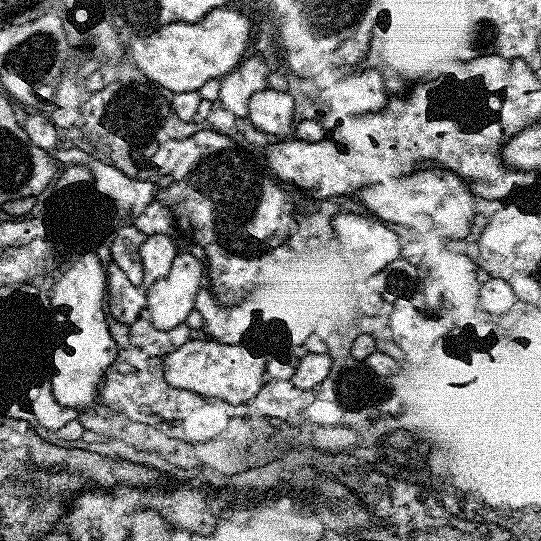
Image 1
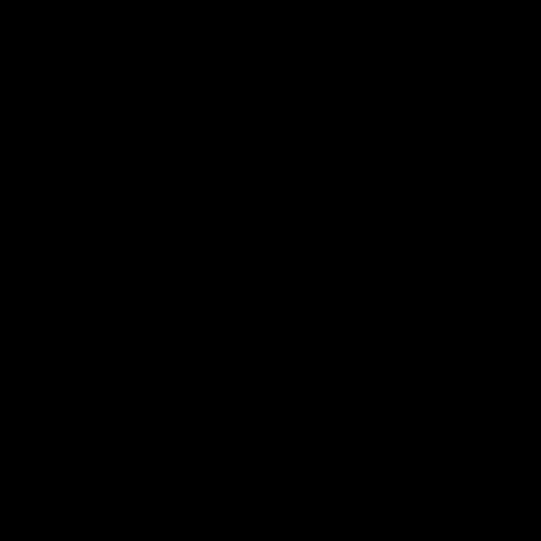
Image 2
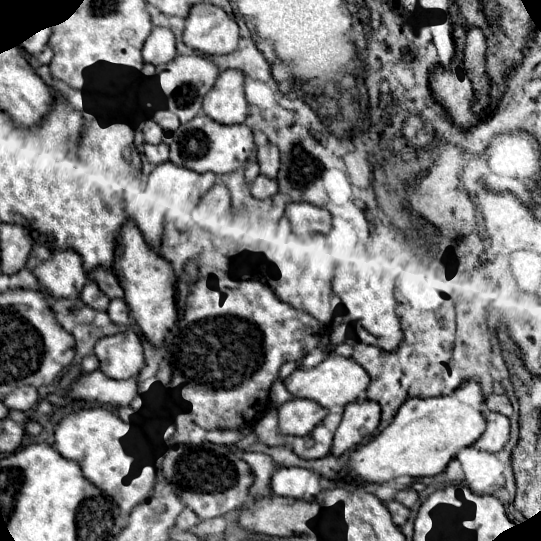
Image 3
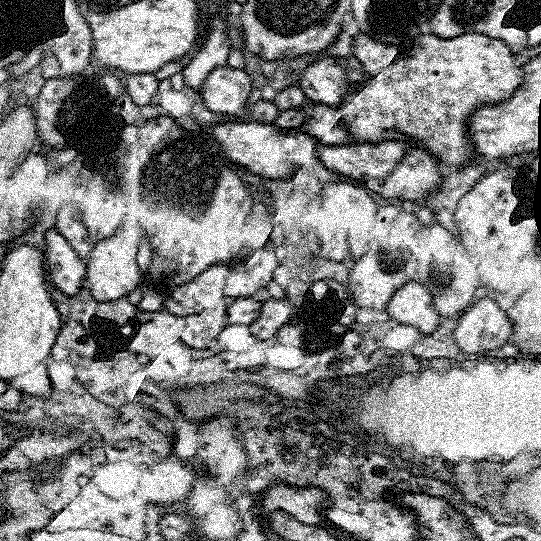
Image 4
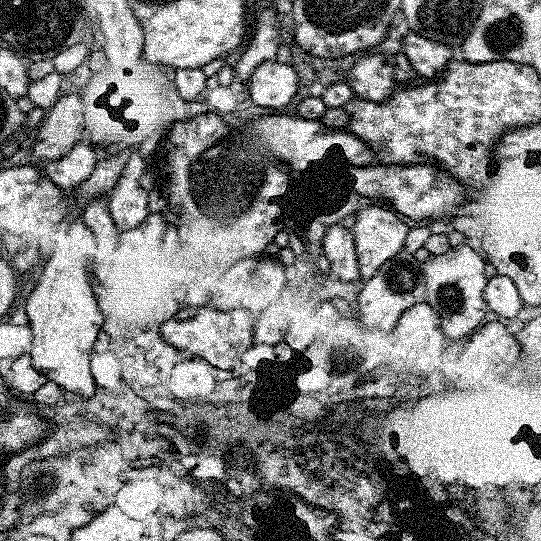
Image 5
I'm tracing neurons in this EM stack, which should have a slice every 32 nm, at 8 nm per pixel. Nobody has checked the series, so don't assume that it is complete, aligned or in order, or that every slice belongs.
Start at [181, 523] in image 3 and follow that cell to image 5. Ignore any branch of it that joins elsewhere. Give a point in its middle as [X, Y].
[98, 60]

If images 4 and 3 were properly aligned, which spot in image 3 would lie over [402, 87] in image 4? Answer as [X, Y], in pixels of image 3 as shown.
[56, 210]

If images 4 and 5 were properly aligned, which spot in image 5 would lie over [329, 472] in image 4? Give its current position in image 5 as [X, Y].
[351, 496]

